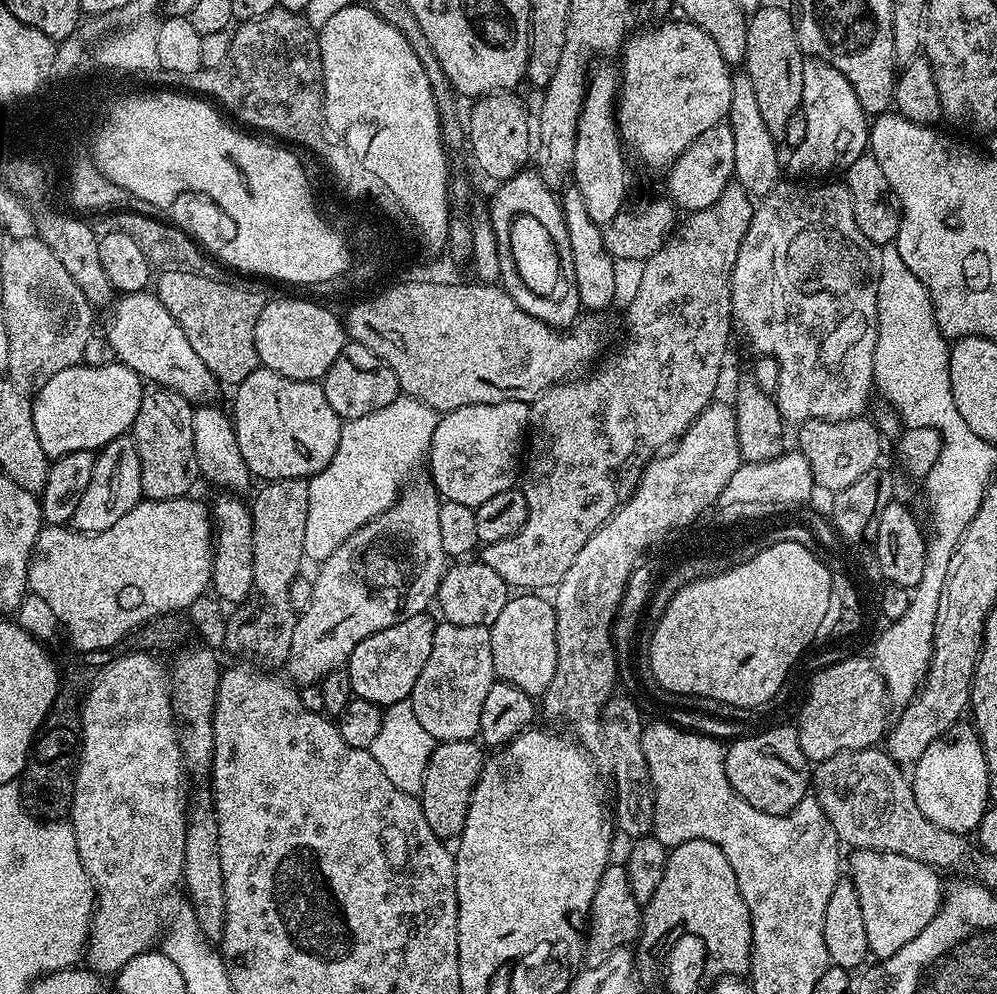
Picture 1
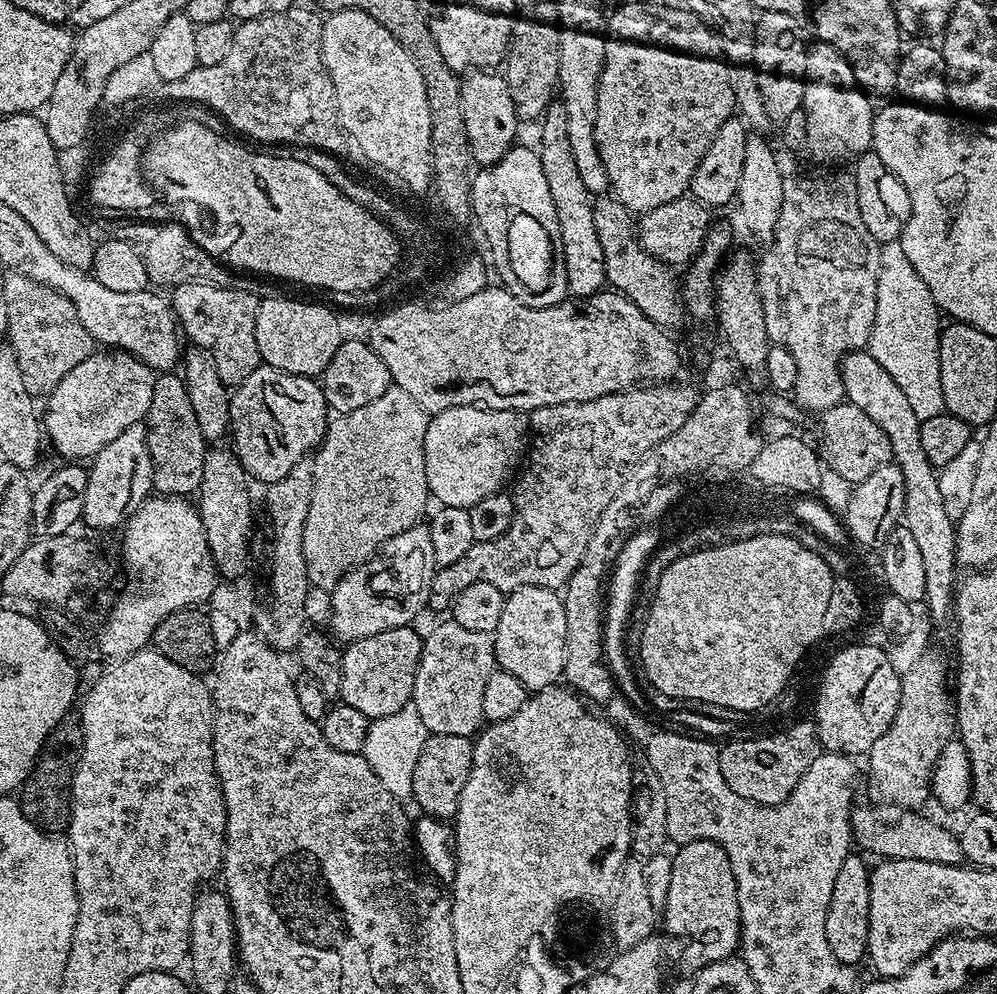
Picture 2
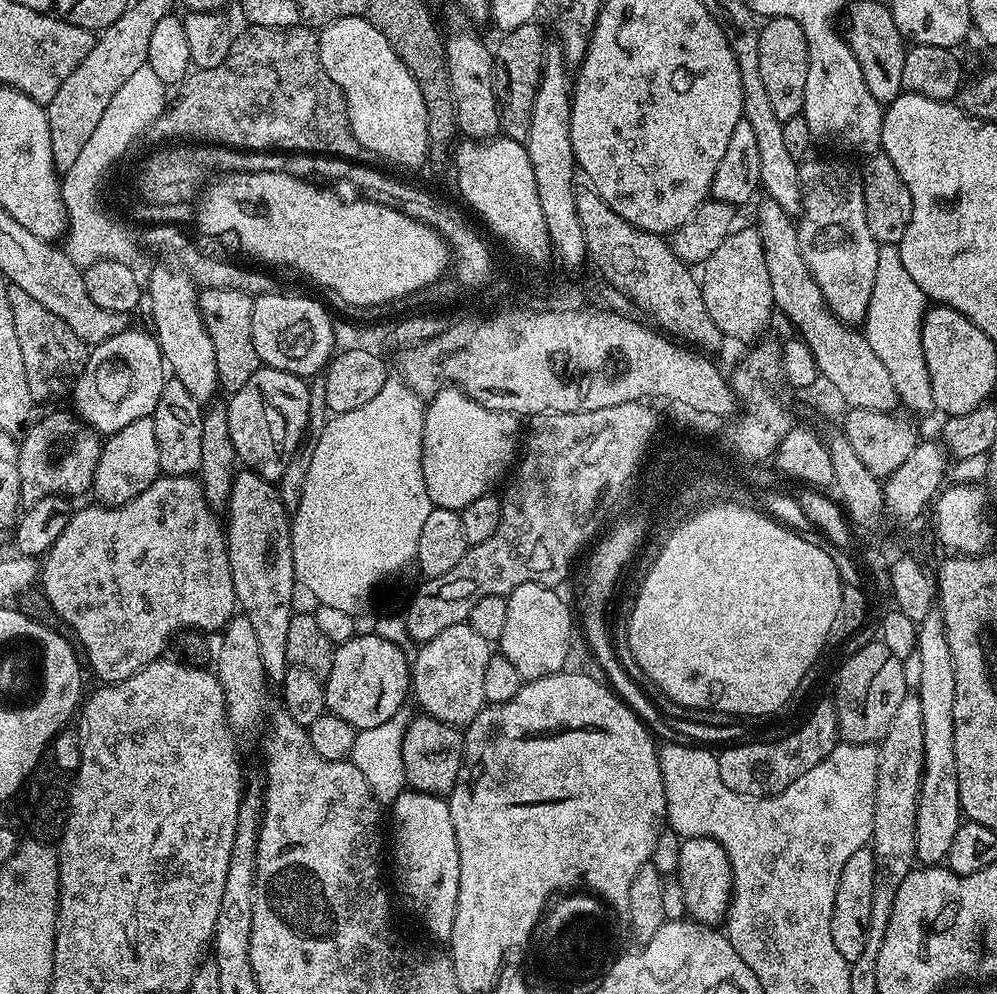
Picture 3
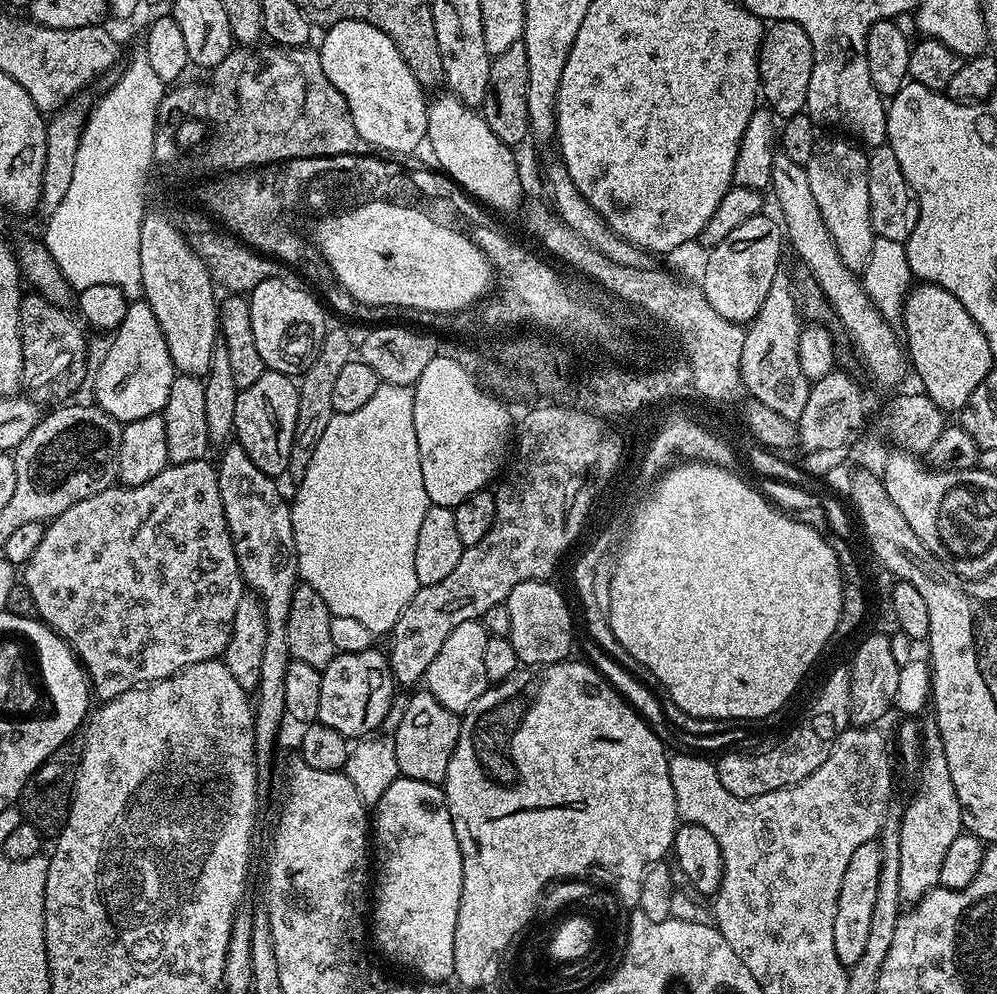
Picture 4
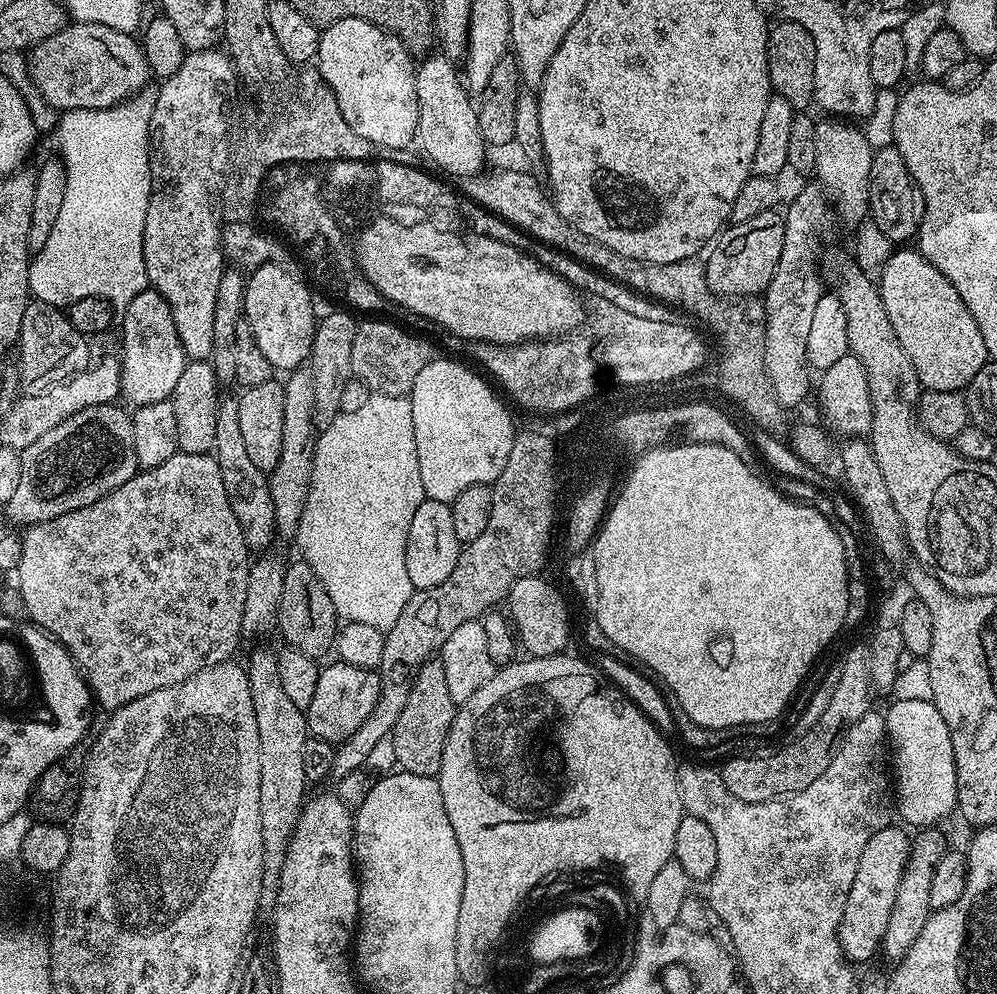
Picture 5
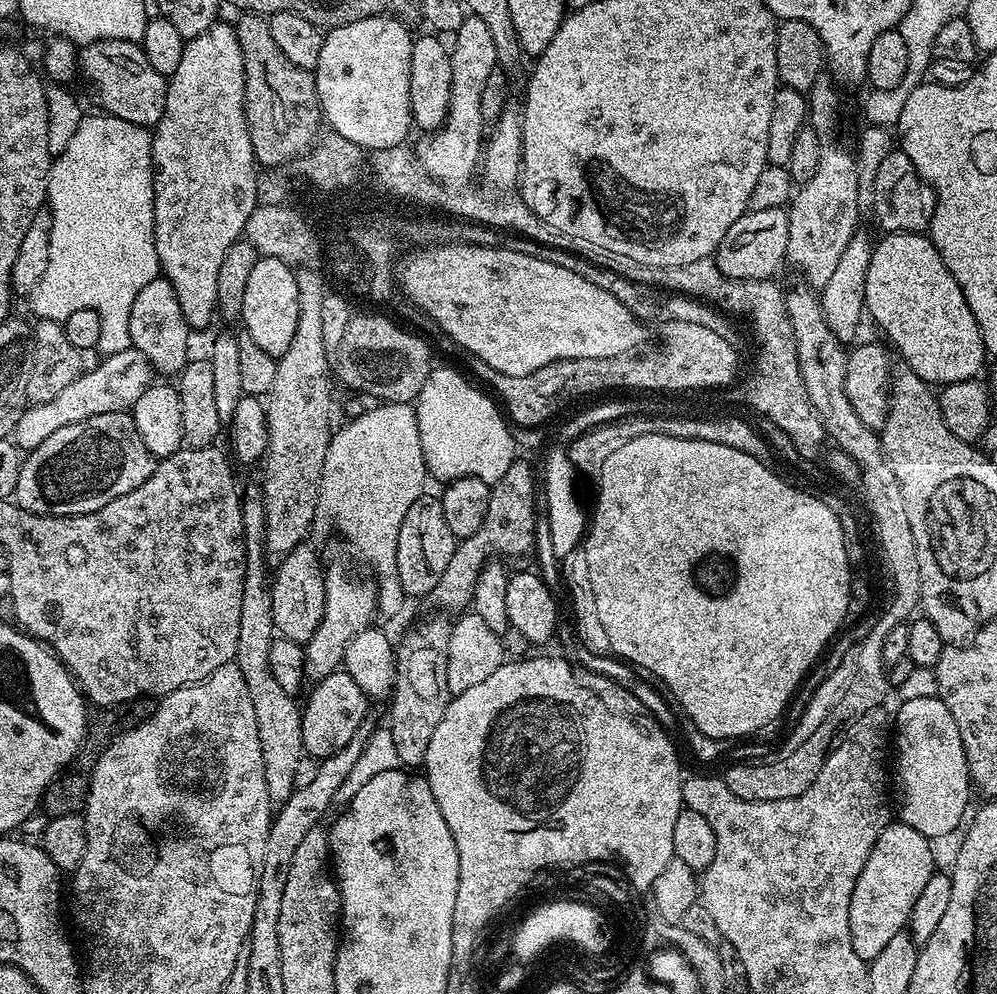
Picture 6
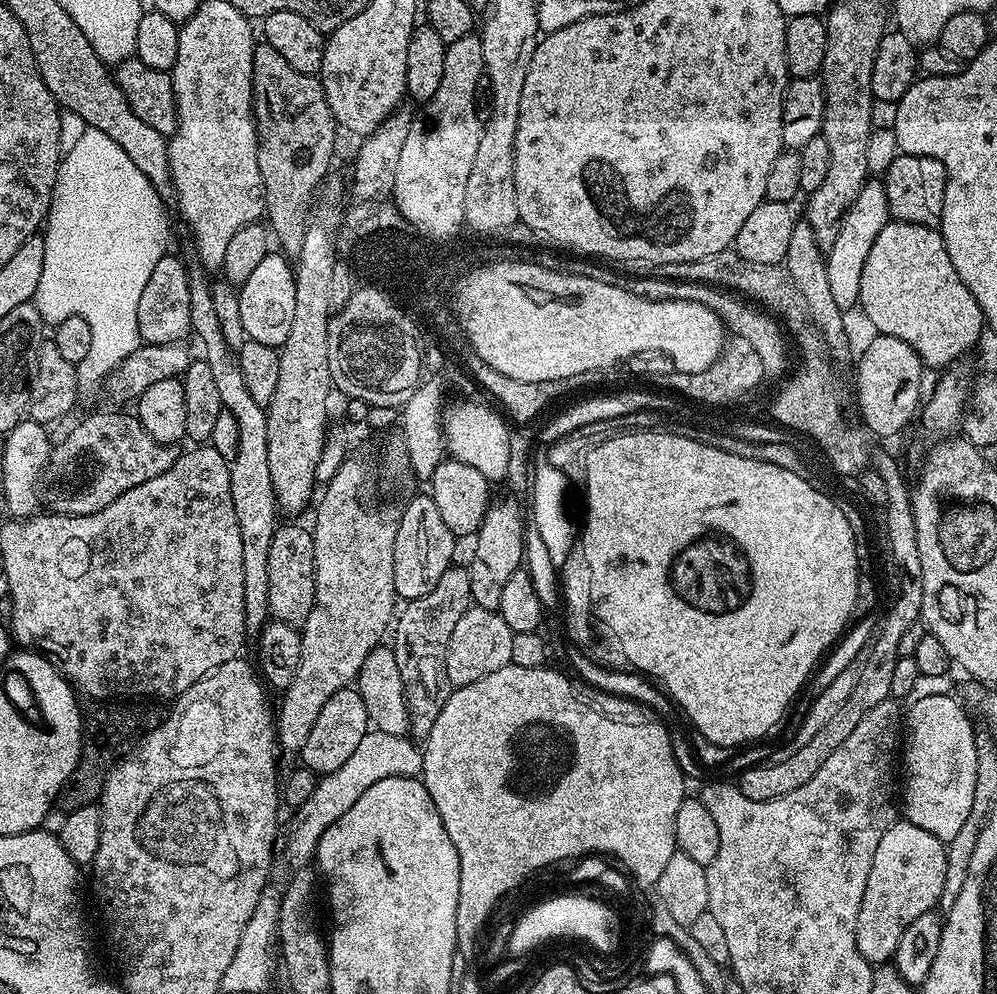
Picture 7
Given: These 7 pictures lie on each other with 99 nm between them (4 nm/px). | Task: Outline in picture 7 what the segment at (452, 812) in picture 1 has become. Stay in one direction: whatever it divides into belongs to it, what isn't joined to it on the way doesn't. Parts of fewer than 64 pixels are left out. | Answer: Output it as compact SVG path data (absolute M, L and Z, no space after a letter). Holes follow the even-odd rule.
M453 566L446 570L446 574L442 574L442 578L438 578L438 586L434 586L434 590L430 590L430 594L422 594L422 598L417 600L409 600L399 609L398 615L394 620L394 636L396 632L396 644L391 645L394 658L398 658L398 671L402 674L402 686L404 687L404 697L408 703L408 714L410 717L410 732L413 737L427 738L430 730L434 726L434 721L438 719L438 714L442 714L442 706L446 706L448 696L454 691L450 678L446 678L446 646L450 642L450 634L454 634L454 626L458 626L458 622L462 618L462 614L466 614L466 610L473 607L472 595L470 594L470 574L467 567Z

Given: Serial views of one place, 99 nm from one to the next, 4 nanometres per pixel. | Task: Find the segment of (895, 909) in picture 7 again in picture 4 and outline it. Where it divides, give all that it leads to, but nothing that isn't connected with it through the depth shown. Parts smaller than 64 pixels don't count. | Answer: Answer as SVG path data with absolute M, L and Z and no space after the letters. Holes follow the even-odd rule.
M876 840L862 842L858 850L850 858L850 866L846 866L846 875L842 878L842 890L838 890L838 914L834 914L834 954L838 954L838 962L850 969L862 954L866 947L866 941L870 934L870 918L874 915L874 902L878 899L878 874L882 874L882 850Z

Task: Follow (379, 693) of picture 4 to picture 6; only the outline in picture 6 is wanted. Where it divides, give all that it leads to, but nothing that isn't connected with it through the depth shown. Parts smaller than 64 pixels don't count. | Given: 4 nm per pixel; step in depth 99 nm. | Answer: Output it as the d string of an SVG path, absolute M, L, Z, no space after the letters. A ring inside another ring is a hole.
M343 670L331 672L326 678L317 681L314 685L314 692L309 696L308 701L303 701L300 717L302 718L302 742L304 751L313 758L333 756L359 728L365 727L364 715L368 712L370 698L350 678L350 674Z

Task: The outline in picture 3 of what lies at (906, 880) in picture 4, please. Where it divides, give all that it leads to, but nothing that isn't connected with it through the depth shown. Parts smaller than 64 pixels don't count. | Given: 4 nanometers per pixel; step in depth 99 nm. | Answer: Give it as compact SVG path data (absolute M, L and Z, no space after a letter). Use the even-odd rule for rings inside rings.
M933 610L930 614L926 614L924 620L919 621L916 653L922 663L914 694L922 706L922 746L924 747L922 782L916 811L916 858L921 865L936 866L947 857L950 842L954 842L954 834L958 834L962 823L960 799L958 798L958 766L954 766L954 658L950 654L946 626L939 611Z

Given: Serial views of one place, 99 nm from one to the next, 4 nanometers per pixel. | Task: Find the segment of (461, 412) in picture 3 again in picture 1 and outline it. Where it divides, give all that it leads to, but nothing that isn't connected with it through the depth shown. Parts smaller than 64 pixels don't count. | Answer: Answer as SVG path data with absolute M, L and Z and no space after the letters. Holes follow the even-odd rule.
M522 402L471 404L456 411L445 413L432 435L428 455L430 479L437 493L444 499L476 508L495 494L512 488L518 480L522 466L526 429L531 405Z

